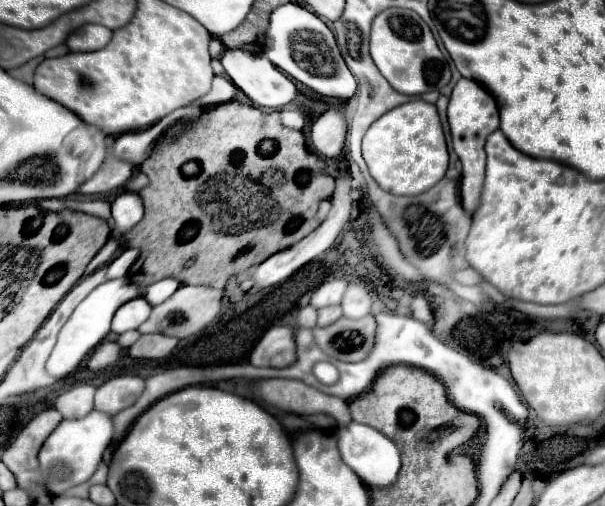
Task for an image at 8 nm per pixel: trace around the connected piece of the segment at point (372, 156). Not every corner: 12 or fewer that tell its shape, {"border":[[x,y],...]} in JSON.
{"border":[[436,105],[390,109],[362,139],[376,183],[414,197],[448,169]]}

